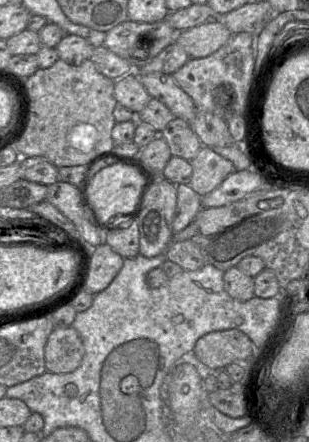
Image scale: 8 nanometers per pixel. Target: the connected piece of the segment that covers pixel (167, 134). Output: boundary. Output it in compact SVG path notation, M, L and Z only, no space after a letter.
M174 118L162 132L157 133L166 140L172 156L180 157L187 161L192 161L203 146L191 125L180 118Z

